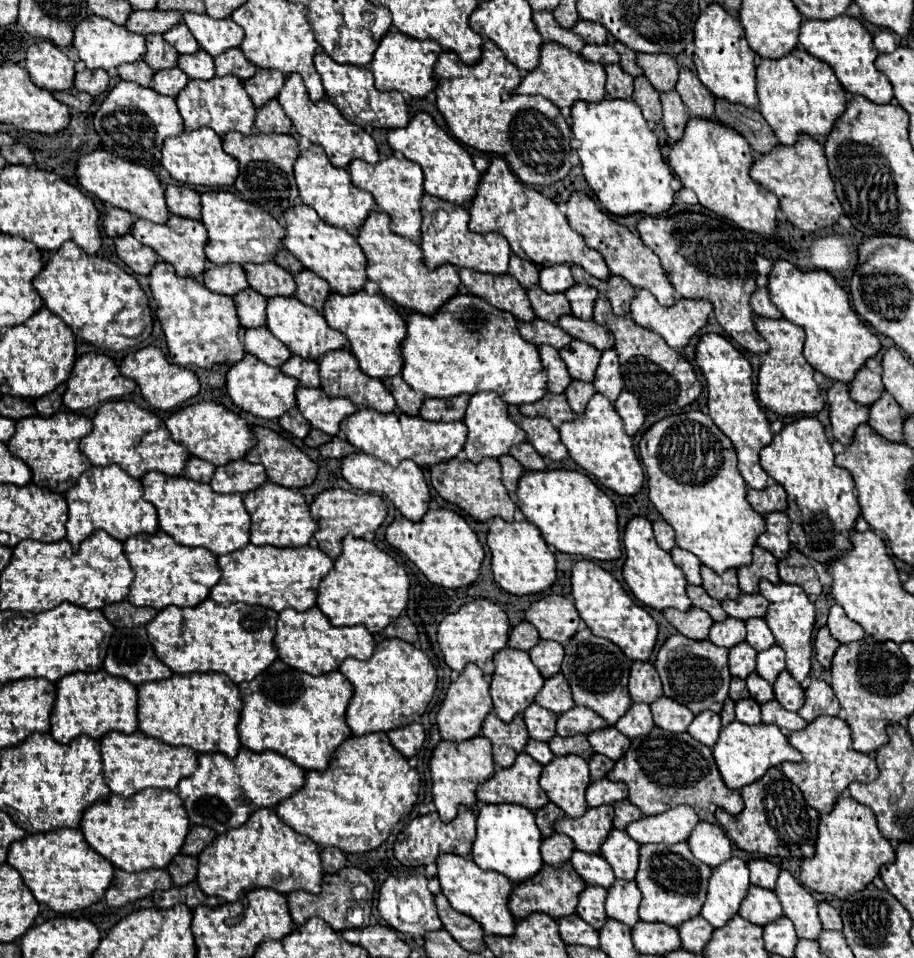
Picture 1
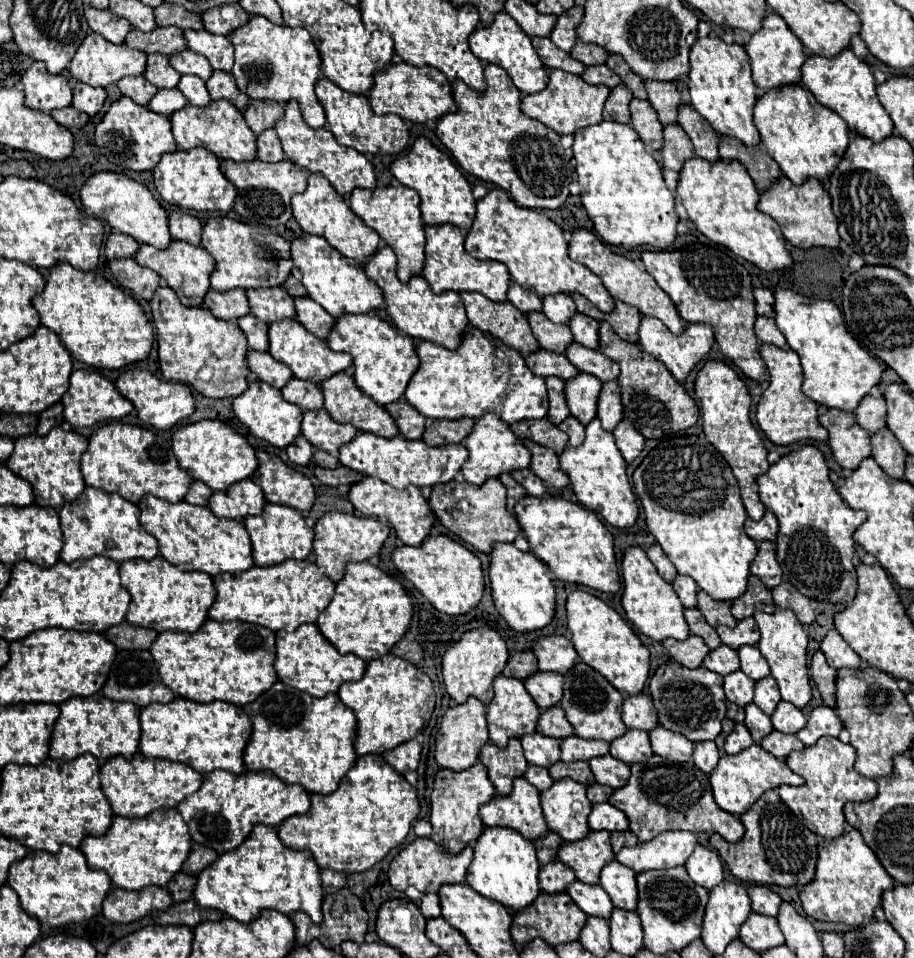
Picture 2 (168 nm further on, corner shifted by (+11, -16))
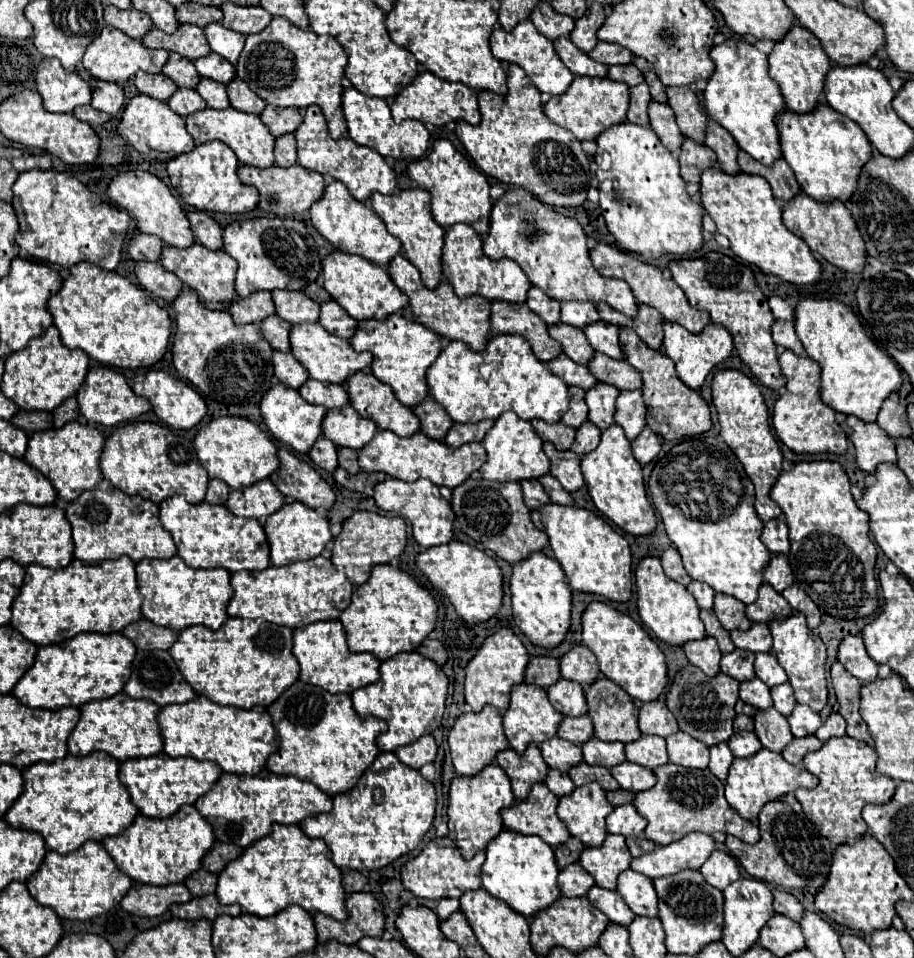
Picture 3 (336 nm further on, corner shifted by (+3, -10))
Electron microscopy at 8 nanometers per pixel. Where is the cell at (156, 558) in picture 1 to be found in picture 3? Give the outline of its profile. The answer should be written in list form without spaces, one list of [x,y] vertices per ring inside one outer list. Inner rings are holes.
[[[174,556],[168,560],[142,560],[136,564],[136,574],[138,588],[144,598],[142,614],[158,626],[166,626],[176,632],[196,624],[206,626],[210,630],[218,630],[228,620],[226,606],[234,594],[228,570],[194,570],[186,566],[182,558]]]

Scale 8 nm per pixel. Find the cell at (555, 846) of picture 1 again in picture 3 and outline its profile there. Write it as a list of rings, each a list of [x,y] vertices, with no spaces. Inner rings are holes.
[[[576,862],[566,866],[558,876],[558,886],[564,896],[580,898],[586,896],[588,890],[594,886],[594,878]]]

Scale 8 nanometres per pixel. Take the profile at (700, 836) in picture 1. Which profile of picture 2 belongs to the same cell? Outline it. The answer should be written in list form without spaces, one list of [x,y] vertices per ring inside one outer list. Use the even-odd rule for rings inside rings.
[[[698,844],[692,852],[692,856],[686,860],[686,870],[690,878],[698,884],[704,886],[706,890],[712,890],[716,884],[724,880],[724,870],[722,870],[722,860],[720,856],[702,844]]]

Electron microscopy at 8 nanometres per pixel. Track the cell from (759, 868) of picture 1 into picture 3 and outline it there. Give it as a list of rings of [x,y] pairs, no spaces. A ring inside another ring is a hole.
[[[774,890],[774,908],[778,914],[784,914],[796,922],[800,922],[804,916],[804,908],[798,902],[798,898],[784,890]]]

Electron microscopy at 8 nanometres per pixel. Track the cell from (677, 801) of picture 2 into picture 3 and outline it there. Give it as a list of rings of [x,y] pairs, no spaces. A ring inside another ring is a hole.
[[[666,764],[654,770],[658,782],[646,792],[638,792],[634,806],[648,820],[644,836],[658,846],[666,846],[684,838],[690,832],[724,832],[738,836],[746,844],[756,844],[760,840],[758,826],[740,818],[724,798],[724,784],[708,770],[688,770],[684,766]]]

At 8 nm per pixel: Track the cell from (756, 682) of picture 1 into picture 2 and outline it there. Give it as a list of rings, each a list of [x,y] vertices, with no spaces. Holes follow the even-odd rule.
[[[748,704],[746,710],[746,720],[744,724],[748,726],[752,738],[756,744],[760,744],[760,738],[764,738],[768,732],[772,732],[772,722],[770,722],[770,716],[764,714],[756,704]]]

